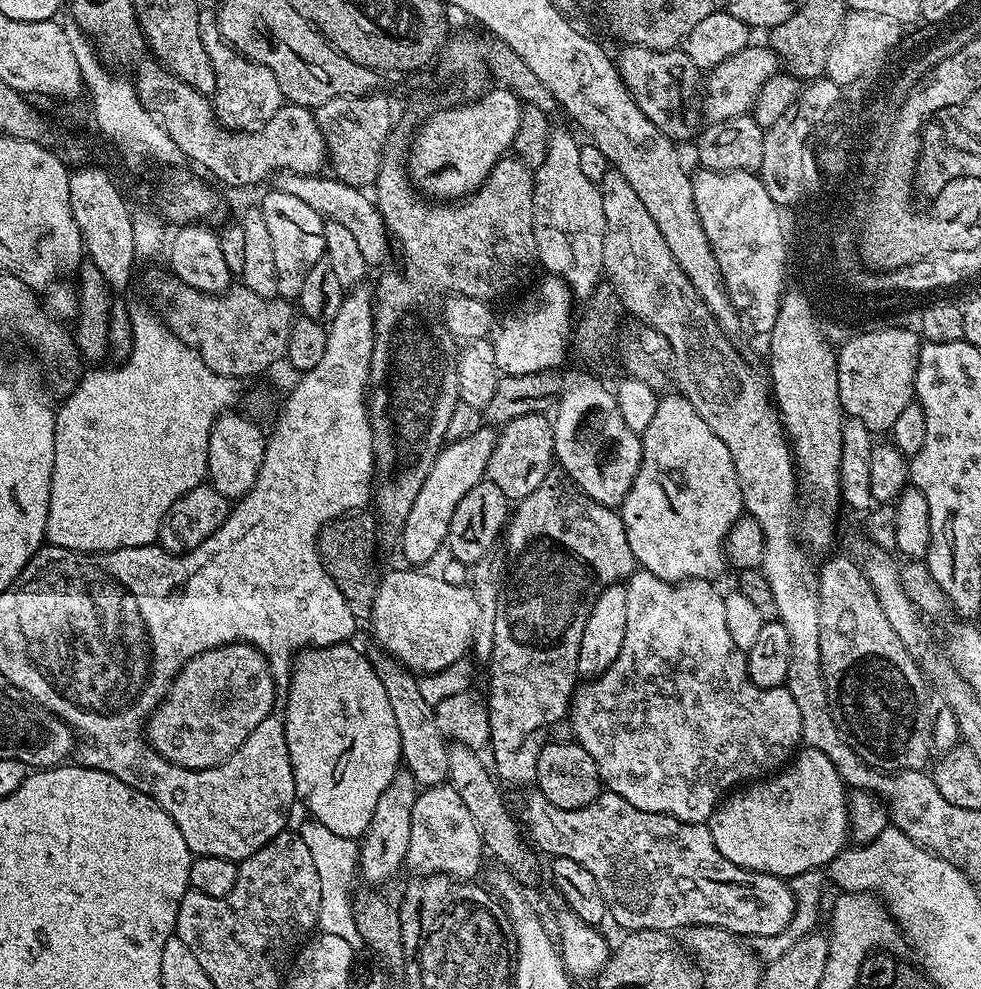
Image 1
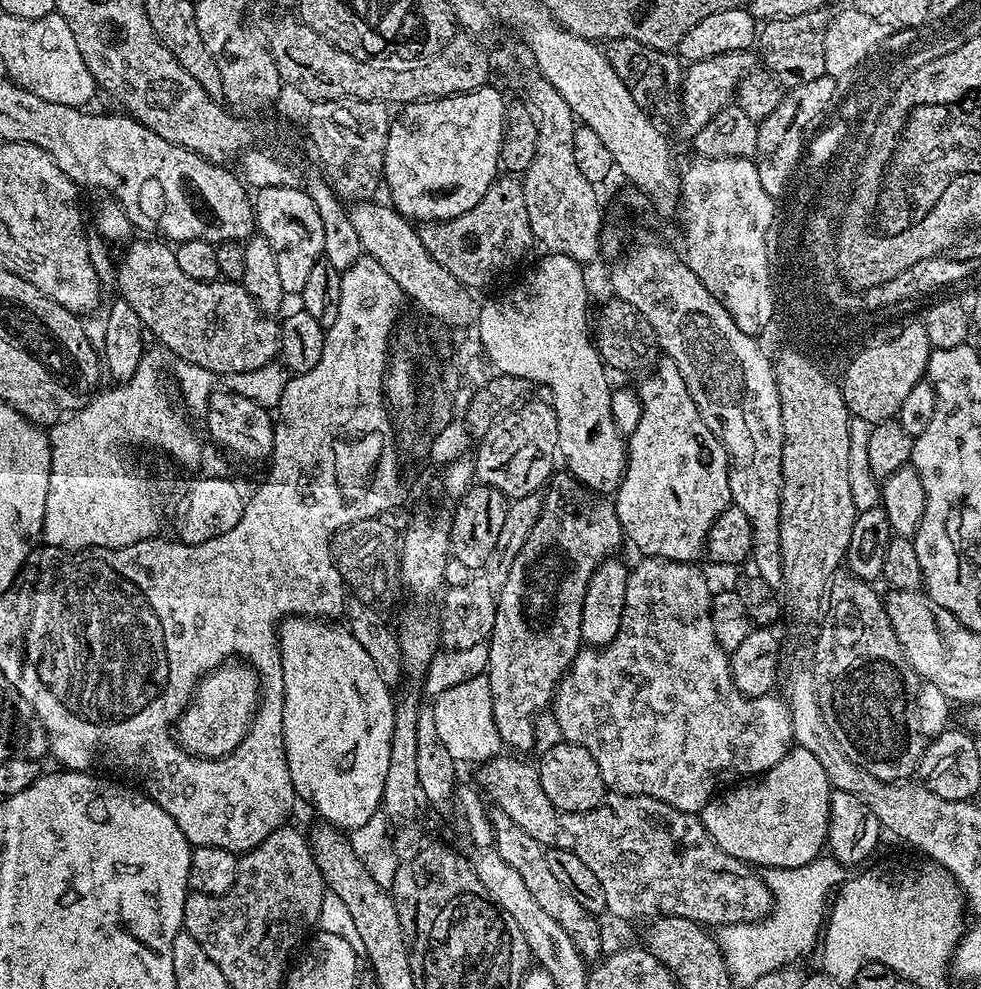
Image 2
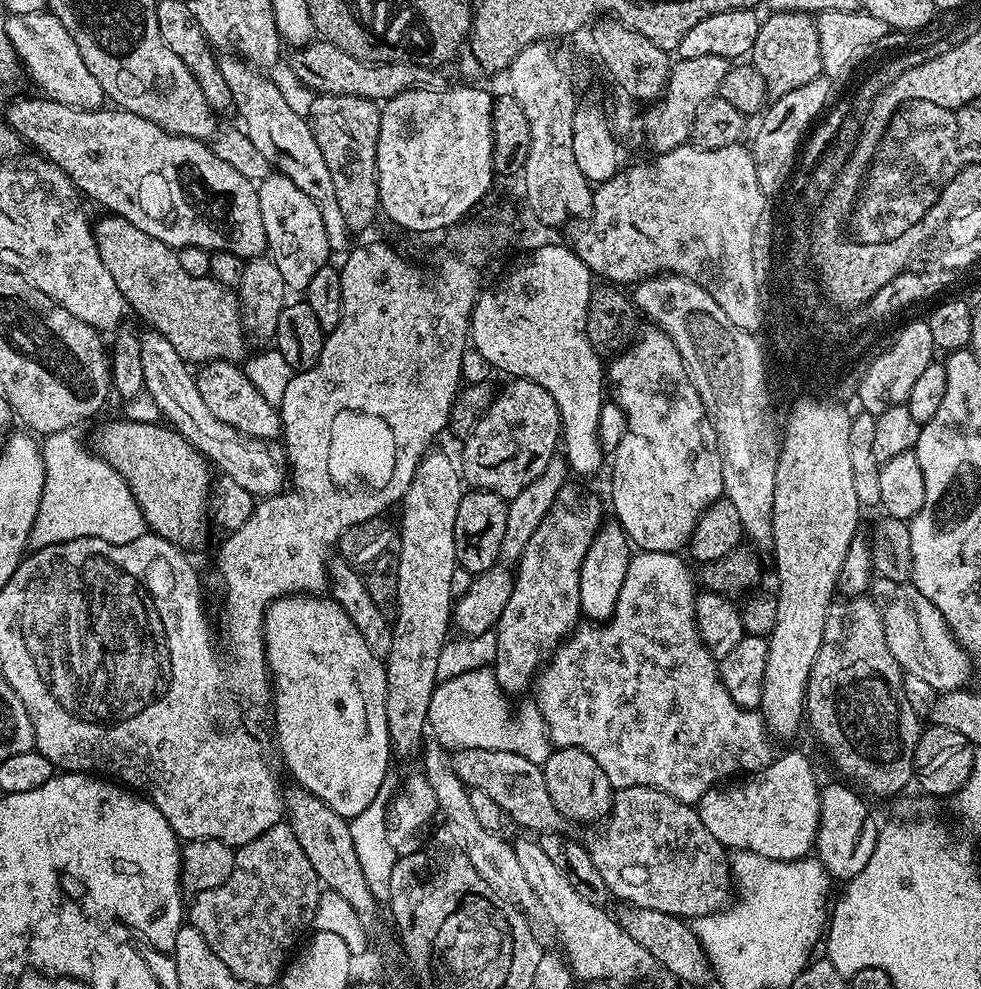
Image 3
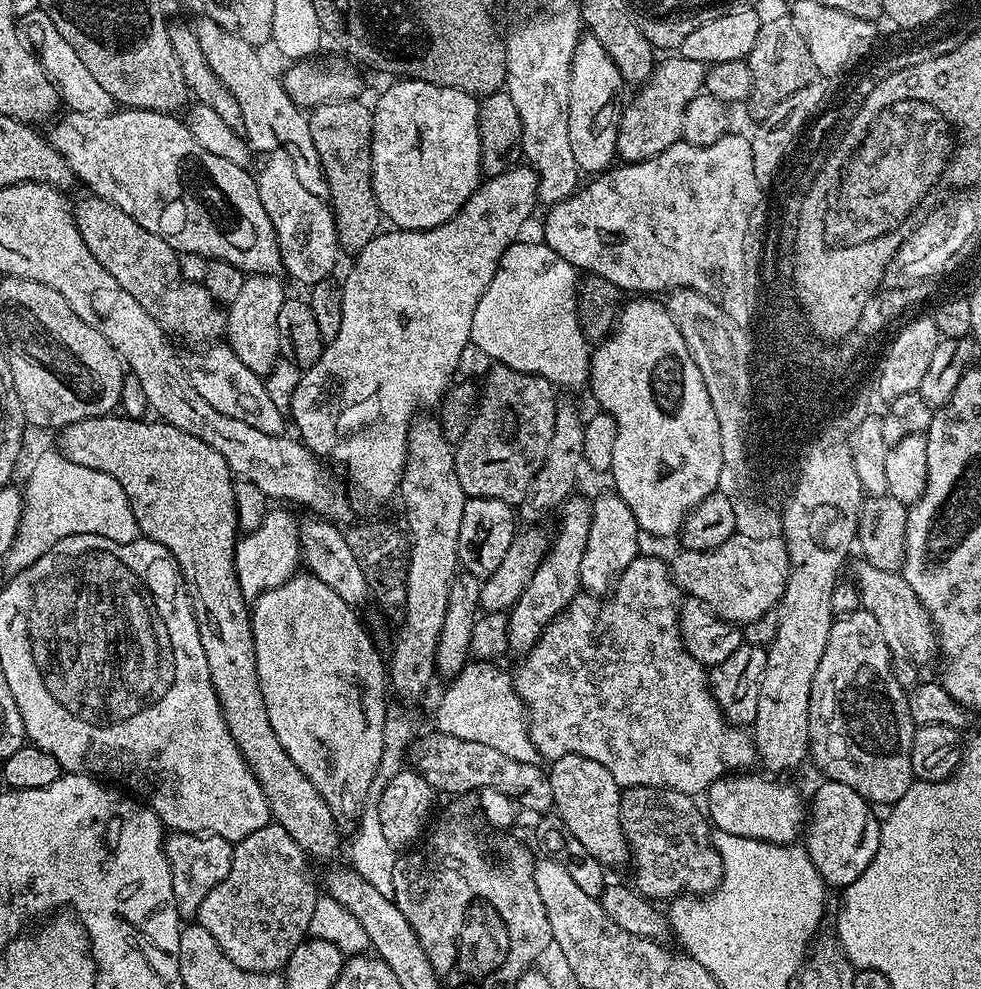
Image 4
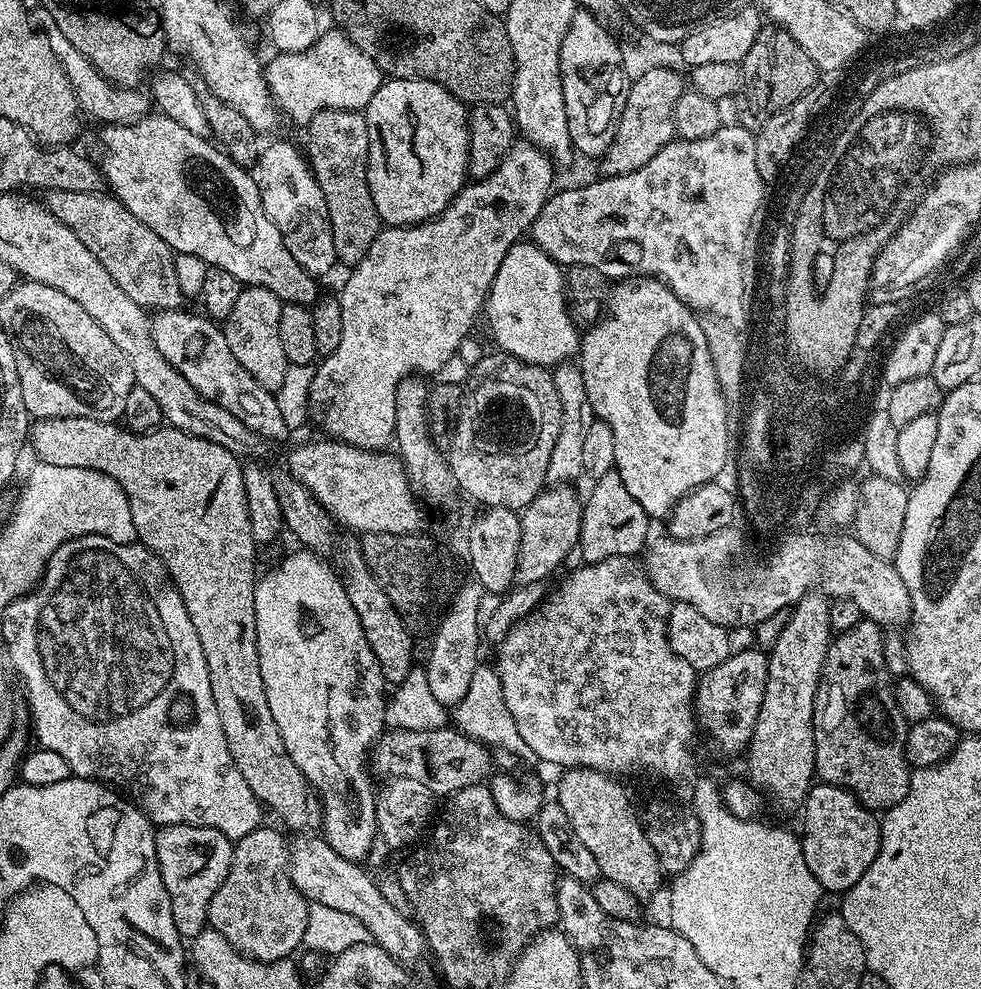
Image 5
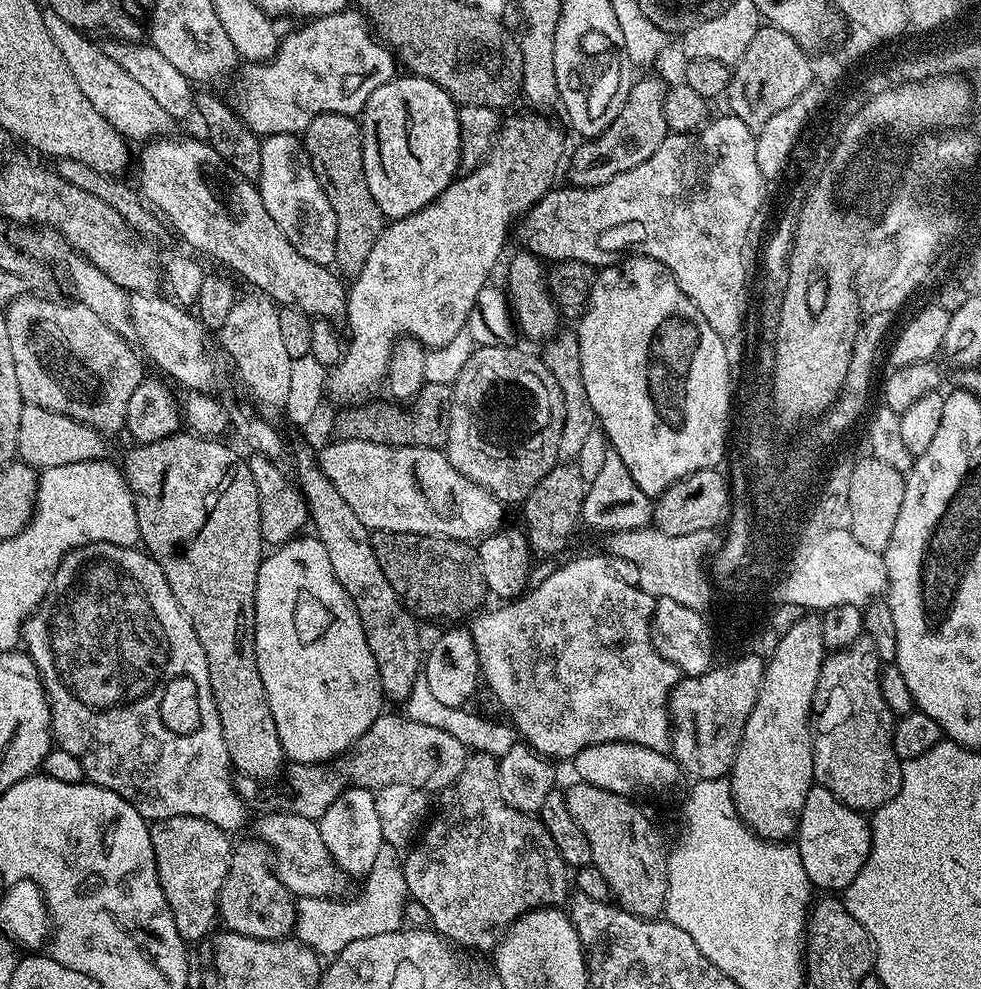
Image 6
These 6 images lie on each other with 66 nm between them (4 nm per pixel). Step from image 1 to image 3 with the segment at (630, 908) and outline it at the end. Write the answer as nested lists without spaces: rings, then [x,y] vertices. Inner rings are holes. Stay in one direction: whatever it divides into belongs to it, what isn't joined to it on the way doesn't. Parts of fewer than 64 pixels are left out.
[[[462,749],[451,753],[451,761],[452,768],[465,787],[469,790],[480,788],[490,794],[490,798],[498,802],[511,823],[513,820],[536,832],[532,834],[561,831],[565,818],[554,806],[554,802],[550,802],[550,790],[546,790],[543,767],[535,765],[521,754],[508,753],[506,750]],[[630,786],[629,788],[617,788],[615,789],[613,798],[612,798],[612,810],[610,815],[603,821],[602,827],[604,829],[601,830],[600,833],[597,834],[596,837],[593,838],[592,841],[587,841],[586,847],[588,849],[588,853],[590,854],[590,858],[594,862],[594,866],[598,866],[598,874],[602,874],[602,878],[606,882],[606,886],[608,887],[609,893],[613,897],[616,896],[620,899],[620,902],[624,904],[633,904],[634,906],[642,906],[646,910],[662,910],[662,914],[674,914],[675,916],[679,916],[681,918],[695,918],[697,916],[708,916],[712,912],[721,911],[729,903],[730,895],[728,896],[728,884],[733,883],[732,874],[730,871],[730,856],[726,851],[723,844],[718,842],[718,838],[714,838],[714,834],[710,834],[710,830],[706,830],[706,826],[702,826],[702,818],[700,817],[699,811],[693,805],[683,804],[681,800],[676,800],[670,794],[666,794],[662,790],[658,790],[657,788],[651,788],[650,786]]]

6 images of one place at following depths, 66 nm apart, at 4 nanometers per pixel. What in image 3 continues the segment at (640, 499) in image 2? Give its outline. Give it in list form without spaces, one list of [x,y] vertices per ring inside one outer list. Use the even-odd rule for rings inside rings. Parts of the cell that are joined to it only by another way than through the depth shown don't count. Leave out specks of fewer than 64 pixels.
[[[648,326],[645,332],[643,329],[631,347],[607,365],[606,384],[611,399],[622,406],[628,423],[626,434],[622,434],[622,442],[618,442],[610,460],[615,519],[639,551],[679,553],[691,538],[700,516],[724,496],[720,447],[712,423],[705,417],[702,398],[698,398],[698,390],[690,382],[678,346],[655,326]]]

